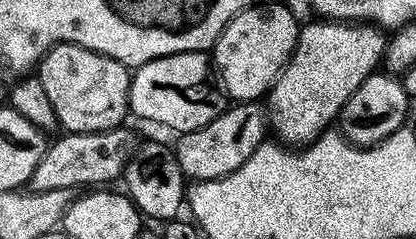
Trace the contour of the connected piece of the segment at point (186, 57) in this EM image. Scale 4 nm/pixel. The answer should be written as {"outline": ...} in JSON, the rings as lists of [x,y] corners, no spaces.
{"outline":[[[202,51],[157,57],[137,66],[130,78],[129,112],[166,129],[175,129],[178,135],[212,123],[227,105],[227,94],[216,84],[211,58]]]}

